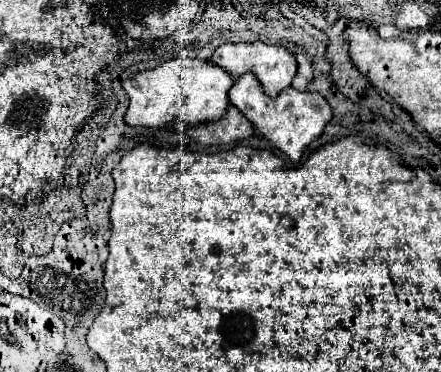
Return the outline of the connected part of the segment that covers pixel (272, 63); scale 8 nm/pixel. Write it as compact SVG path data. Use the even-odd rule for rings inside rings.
M251 42L251 44L223 44L215 50L213 58L211 58L217 66L225 68L233 78L245 74L245 72L251 72L255 74L255 78L261 82L263 86L263 92L271 98L277 98L279 92L283 88L287 88L297 72L297 60L291 52L287 52L285 48L281 46L269 46L269 44L263 44L263 42Z

